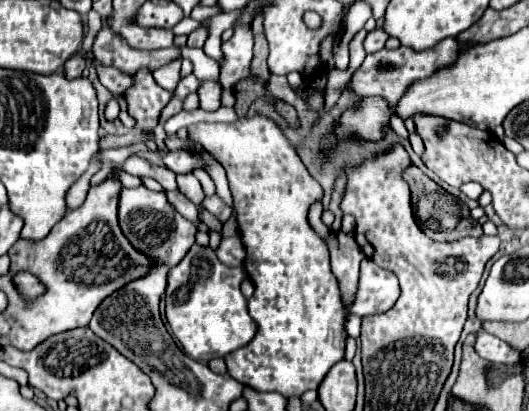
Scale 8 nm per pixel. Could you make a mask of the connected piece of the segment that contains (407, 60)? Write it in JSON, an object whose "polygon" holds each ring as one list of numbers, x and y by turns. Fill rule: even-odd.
{"polygon":[[449,38,449,40,441,40,439,44,435,44,433,48,429,50,423,50,423,52,415,52,413,48,407,48,407,46,399,46,395,50,379,50,379,52,373,52,373,54,367,54,365,62,361,64,361,68,353,74,351,82,347,84,347,88,357,94,357,96,383,96,387,98,389,102,397,102,401,92,405,92,405,88,413,82,413,80,419,80,419,78,427,78,431,76,437,68,443,68,447,64,451,64,459,50,465,48,465,46,473,46,473,44,457,44,455,38]]}

